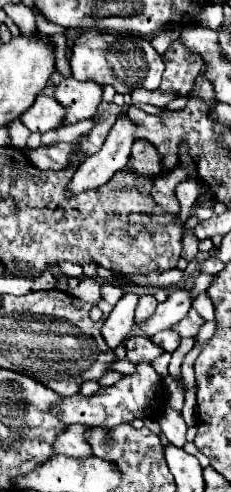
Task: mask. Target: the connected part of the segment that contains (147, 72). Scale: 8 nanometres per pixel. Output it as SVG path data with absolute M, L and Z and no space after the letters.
M87 30L75 40L71 52L73 54L69 66L77 80L95 80L99 84L111 84L121 94L129 94L135 88L157 90L165 68L161 56L155 52L149 40L133 34Z

